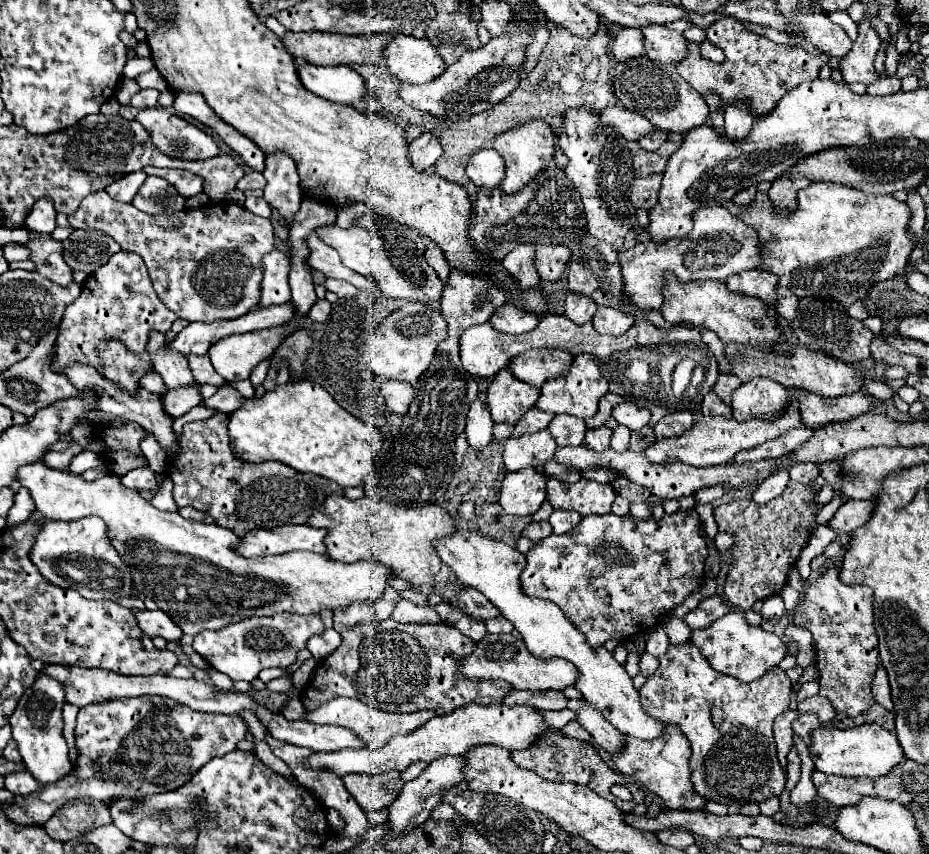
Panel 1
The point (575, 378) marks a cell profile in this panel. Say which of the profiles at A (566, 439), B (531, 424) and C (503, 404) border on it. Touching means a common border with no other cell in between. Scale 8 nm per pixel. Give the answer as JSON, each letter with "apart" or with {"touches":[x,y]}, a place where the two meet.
{"A":{"touches":[570,414]},"B":{"touches":[543,410]},"C":{"touches":[538,397]}}

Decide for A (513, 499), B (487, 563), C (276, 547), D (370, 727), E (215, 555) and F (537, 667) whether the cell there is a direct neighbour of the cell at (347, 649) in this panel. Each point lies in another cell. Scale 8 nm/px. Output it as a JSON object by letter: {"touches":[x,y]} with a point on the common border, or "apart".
{"A":"apart","B":"apart","C":"apart","D":{"touches":[372,707]},"E":{"touches":[352,603]},"F":{"touches":[479,678]}}

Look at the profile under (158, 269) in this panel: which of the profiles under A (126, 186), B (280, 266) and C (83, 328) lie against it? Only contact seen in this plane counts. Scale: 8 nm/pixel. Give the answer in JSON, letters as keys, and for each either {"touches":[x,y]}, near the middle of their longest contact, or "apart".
{"A":{"touches":[115,199]},"B":{"touches":[262,275]},"C":{"touches":[151,281]}}

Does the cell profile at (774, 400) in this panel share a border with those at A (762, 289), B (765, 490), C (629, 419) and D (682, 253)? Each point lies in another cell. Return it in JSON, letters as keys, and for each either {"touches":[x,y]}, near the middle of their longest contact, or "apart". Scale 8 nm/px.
{"A":"apart","B":"apart","C":"apart","D":"apart"}

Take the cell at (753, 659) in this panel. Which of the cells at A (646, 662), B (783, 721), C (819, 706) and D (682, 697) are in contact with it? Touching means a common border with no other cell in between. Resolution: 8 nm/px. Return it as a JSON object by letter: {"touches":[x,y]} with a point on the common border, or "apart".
{"A":"apart","B":"apart","C":"apart","D":{"touches":[727,673]}}

